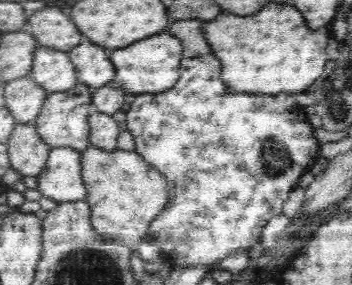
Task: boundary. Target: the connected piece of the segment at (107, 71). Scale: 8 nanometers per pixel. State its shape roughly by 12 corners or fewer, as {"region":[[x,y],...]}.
{"region":[[82,42],[67,53],[92,90],[116,80],[104,48]]}

